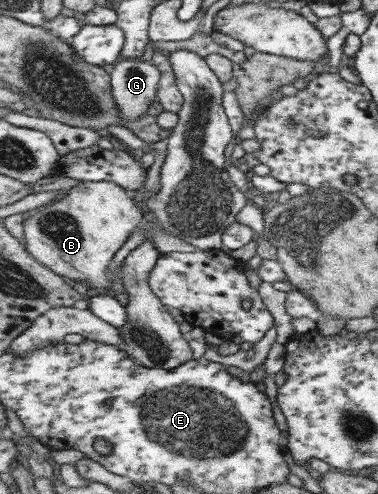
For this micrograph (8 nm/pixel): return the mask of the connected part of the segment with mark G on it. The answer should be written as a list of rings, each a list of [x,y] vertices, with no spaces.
[[[138,58],[125,59],[109,68],[111,73],[112,93],[121,108],[120,125],[130,126],[148,107],[158,100],[159,83],[162,73],[151,62]]]

